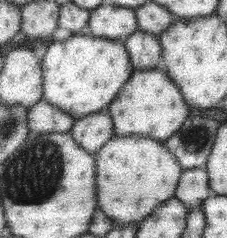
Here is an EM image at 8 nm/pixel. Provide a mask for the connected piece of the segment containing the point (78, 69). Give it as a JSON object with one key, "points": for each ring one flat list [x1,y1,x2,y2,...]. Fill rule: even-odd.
{"points":[[84,33,75,34,65,41,52,42,41,60,41,67,42,100,63,110,74,120,108,107,135,71,127,48,121,42]]}

